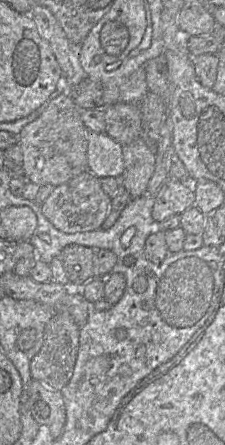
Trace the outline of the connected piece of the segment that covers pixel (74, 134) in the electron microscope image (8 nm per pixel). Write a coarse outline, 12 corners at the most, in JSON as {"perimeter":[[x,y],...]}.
{"perimeter":[[69,92],[18,134],[29,182],[87,170],[86,127]]}

